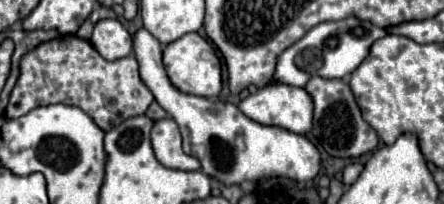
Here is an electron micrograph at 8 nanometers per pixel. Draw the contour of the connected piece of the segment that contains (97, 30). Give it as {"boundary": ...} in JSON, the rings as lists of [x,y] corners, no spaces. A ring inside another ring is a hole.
{"boundary":[[[100,19],[94,25],[90,43],[108,61],[116,61],[132,53],[132,37],[118,19]]]}

